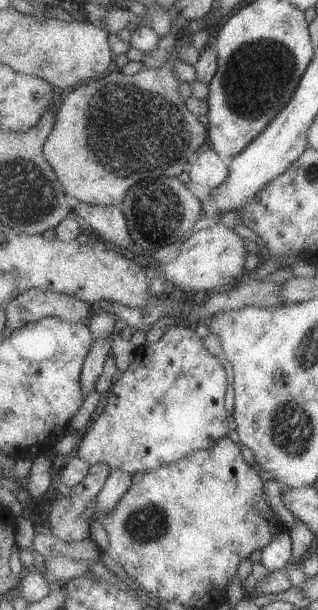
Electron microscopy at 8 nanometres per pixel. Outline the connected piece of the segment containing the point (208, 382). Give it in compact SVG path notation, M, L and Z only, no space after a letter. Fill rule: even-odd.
M172 322L157 342L137 349L133 363L107 395L103 413L81 435L77 457L89 465L106 463L113 470L123 469L135 474L182 460L195 450L212 448L224 437L232 435L225 410L225 390L227 374L218 358L205 348L204 340L197 336L191 325Z

